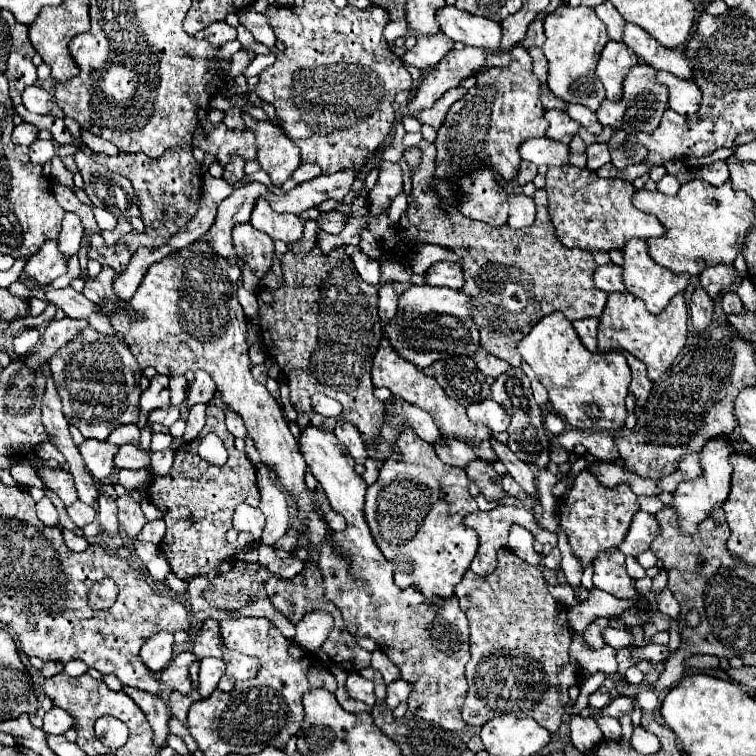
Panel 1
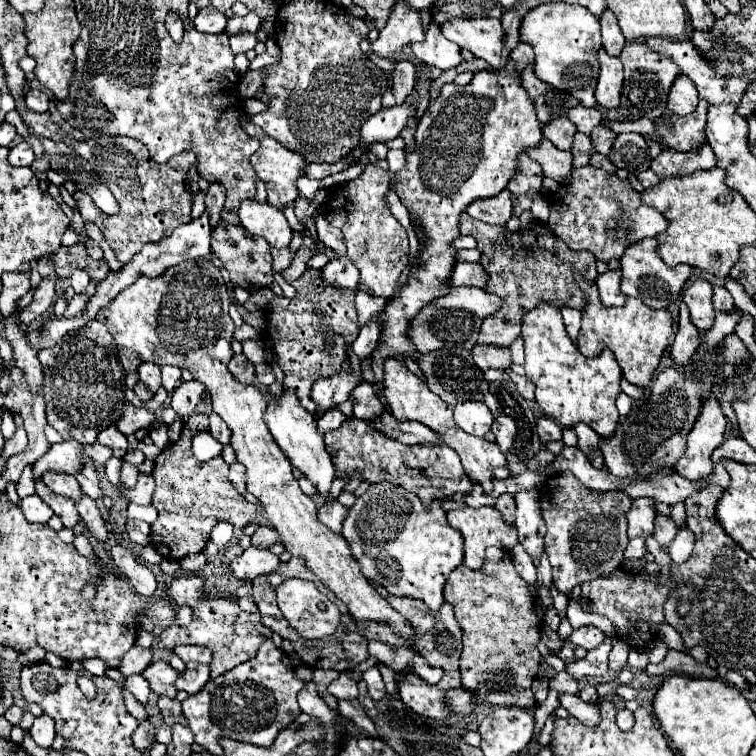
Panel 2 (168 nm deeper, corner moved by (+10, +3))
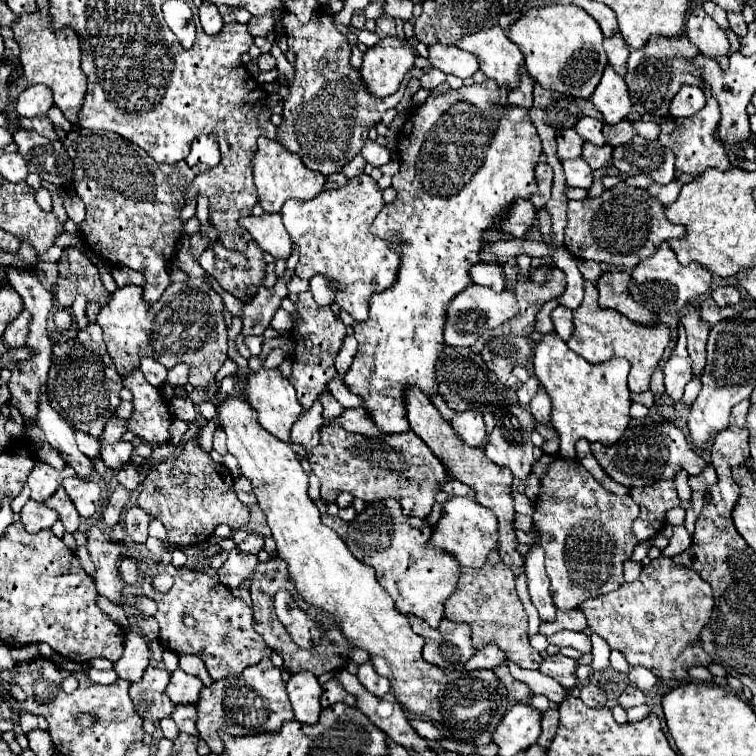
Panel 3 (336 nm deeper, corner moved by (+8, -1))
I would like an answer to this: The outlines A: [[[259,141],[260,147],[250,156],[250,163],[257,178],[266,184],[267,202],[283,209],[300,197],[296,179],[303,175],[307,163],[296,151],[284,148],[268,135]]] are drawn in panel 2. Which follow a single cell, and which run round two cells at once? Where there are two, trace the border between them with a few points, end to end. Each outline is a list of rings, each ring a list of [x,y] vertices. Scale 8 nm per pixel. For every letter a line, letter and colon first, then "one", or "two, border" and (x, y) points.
A: one

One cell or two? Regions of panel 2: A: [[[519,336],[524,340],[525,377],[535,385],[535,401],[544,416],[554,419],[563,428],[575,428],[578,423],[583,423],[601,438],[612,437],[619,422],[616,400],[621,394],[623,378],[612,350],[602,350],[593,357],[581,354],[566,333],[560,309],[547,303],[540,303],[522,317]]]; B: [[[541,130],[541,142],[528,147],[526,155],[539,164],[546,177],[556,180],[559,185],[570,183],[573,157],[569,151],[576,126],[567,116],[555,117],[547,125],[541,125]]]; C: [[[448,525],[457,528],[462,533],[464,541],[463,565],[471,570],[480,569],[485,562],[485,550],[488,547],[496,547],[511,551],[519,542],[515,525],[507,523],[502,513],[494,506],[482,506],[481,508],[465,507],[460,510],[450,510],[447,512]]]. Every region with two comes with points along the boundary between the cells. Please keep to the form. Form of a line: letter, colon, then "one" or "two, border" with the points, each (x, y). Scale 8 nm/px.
A: one
B: two, border (543, 137), (547, 137), (560, 149), (568, 151)
C: one

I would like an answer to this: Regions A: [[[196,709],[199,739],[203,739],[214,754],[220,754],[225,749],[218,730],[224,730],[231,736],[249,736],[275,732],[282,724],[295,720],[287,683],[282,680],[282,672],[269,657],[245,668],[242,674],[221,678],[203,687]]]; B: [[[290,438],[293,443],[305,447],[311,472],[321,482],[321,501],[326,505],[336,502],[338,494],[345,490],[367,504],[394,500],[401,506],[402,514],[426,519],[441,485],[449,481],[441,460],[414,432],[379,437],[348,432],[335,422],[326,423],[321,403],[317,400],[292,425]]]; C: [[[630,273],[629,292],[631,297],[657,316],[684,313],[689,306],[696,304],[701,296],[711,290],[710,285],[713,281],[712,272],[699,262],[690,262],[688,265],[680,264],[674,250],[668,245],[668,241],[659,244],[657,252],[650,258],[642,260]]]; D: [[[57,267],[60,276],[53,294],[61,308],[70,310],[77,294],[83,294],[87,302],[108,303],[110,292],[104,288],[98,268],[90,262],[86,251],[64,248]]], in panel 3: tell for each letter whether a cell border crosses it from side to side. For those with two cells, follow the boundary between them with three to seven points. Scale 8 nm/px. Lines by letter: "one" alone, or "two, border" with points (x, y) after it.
A: one
B: two, border (326, 423), (319, 429), (320, 437), (318, 443), (307, 453)
C: one
D: one

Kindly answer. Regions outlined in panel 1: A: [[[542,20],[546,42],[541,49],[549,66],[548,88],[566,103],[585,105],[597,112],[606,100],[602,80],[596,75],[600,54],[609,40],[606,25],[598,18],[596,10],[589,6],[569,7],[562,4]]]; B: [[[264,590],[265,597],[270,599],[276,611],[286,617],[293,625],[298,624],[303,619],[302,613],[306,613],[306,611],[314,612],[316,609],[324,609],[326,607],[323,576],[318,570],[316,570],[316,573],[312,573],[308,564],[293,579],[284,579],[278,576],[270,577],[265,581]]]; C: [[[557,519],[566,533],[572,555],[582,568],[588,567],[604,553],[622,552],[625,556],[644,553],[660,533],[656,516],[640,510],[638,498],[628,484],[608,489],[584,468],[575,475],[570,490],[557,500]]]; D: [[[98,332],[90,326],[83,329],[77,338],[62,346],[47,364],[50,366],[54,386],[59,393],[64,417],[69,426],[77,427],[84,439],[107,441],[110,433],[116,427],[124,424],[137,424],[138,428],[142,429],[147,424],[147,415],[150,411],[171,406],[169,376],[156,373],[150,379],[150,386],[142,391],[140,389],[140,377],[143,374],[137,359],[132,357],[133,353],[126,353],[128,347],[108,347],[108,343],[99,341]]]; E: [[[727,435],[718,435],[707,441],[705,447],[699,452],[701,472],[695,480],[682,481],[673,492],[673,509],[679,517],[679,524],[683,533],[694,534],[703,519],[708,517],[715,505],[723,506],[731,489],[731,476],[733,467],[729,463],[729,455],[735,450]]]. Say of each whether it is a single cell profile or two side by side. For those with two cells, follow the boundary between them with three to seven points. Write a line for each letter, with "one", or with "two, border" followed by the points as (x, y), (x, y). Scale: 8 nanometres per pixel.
A: one
B: one
C: two, border (639, 509), (632, 516), (628, 530), (618, 547), (619, 551)
D: two, border (143, 391), (138, 401), (139, 414), (137, 423)
E: one

